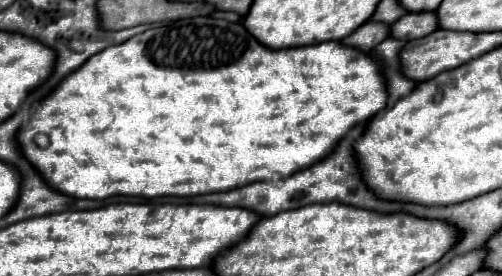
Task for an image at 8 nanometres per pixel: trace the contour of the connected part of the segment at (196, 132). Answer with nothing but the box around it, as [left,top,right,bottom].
[18,18,386,200]

